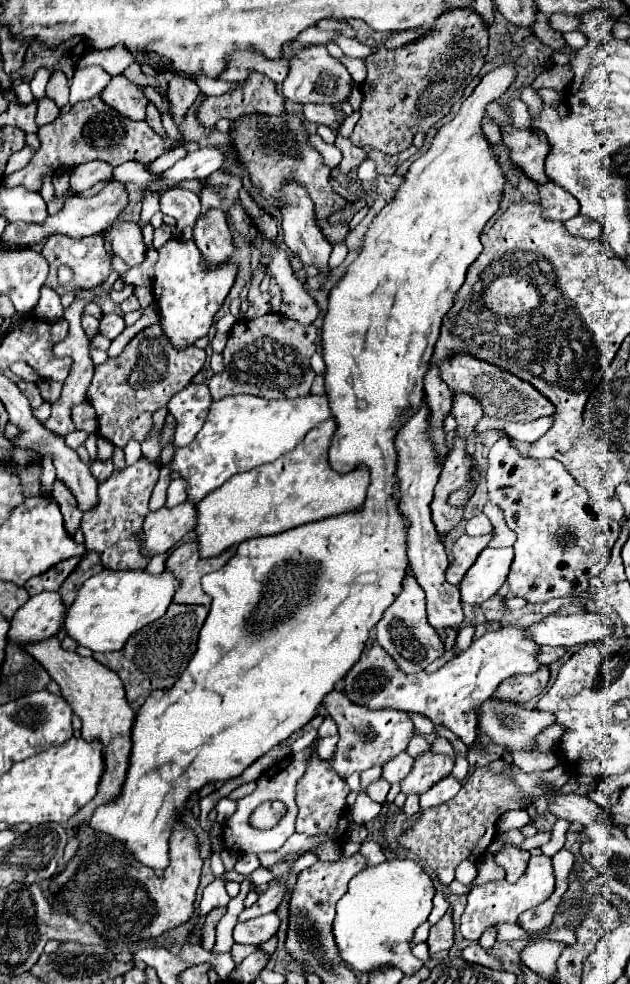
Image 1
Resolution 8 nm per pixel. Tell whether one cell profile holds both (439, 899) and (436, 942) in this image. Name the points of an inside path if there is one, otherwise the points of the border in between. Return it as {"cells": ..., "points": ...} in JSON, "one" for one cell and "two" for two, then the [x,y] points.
{"cells":"two","points":[[431,926],[437,924],[442,919],[442,916],[444,916],[444,914],[446,914],[446,912],[450,908]]}

